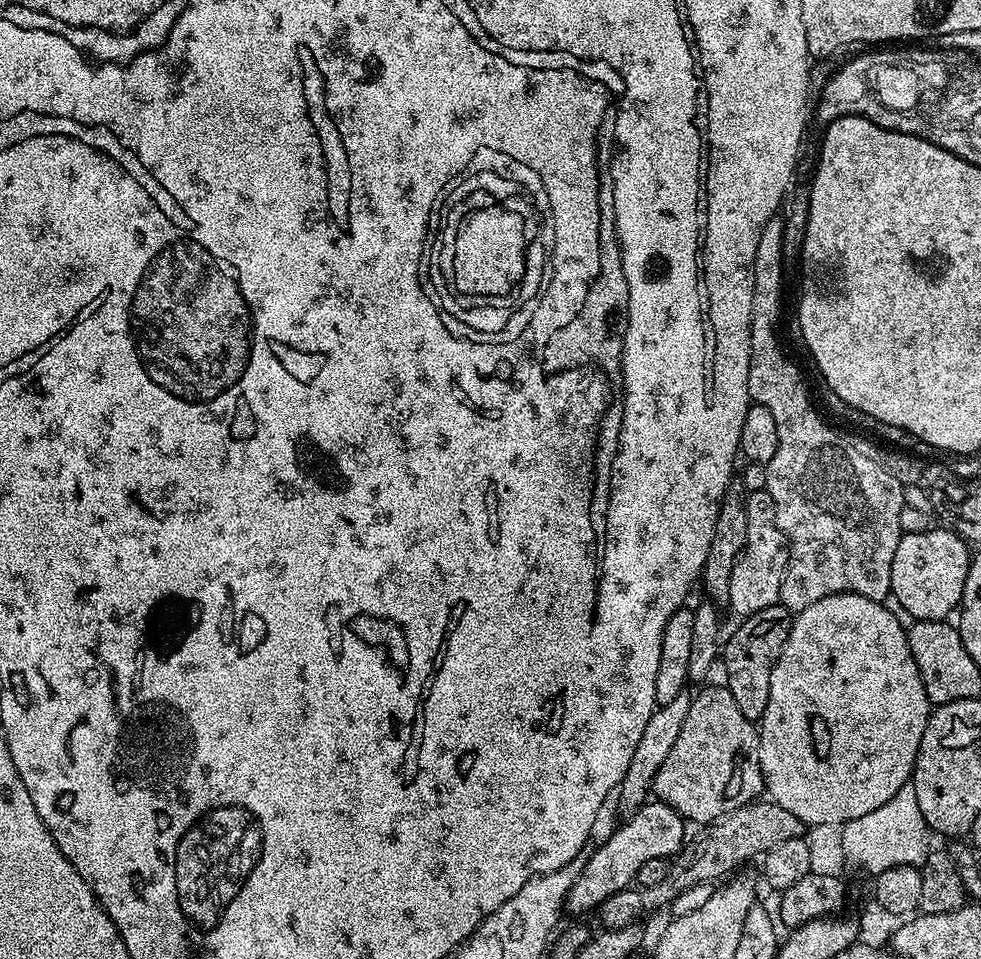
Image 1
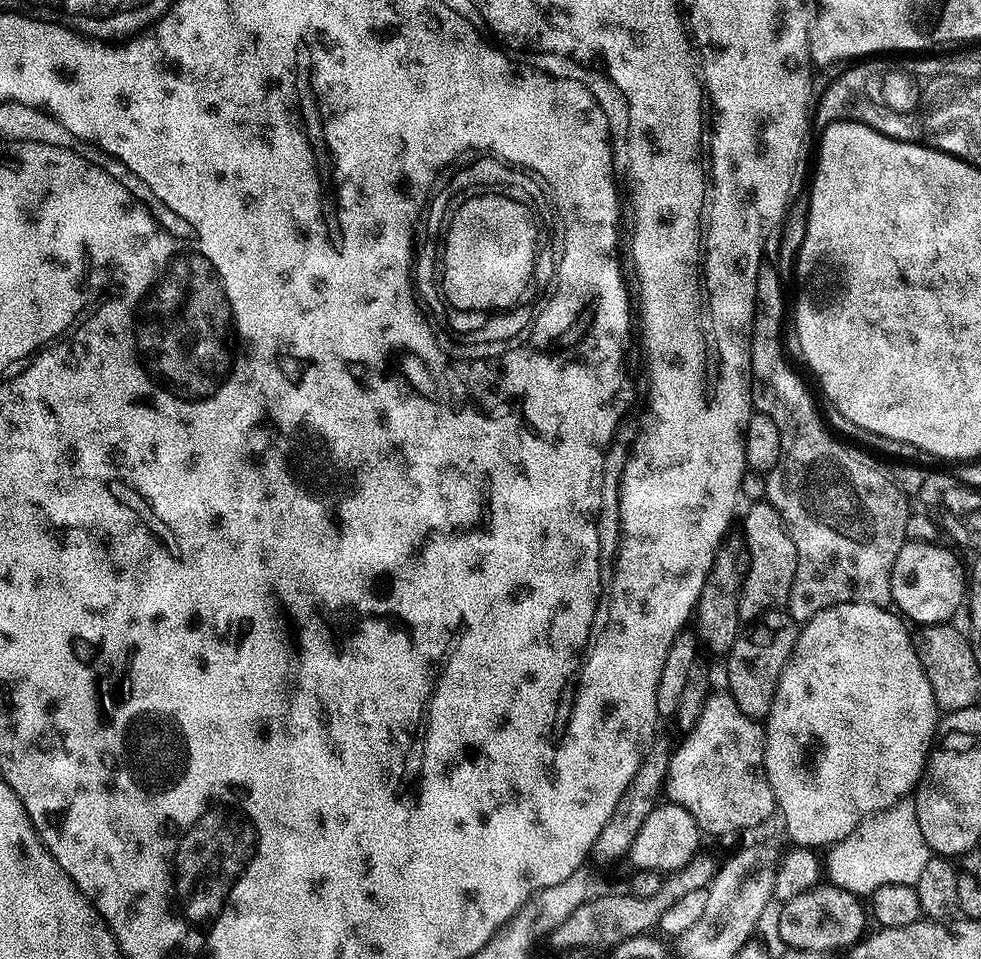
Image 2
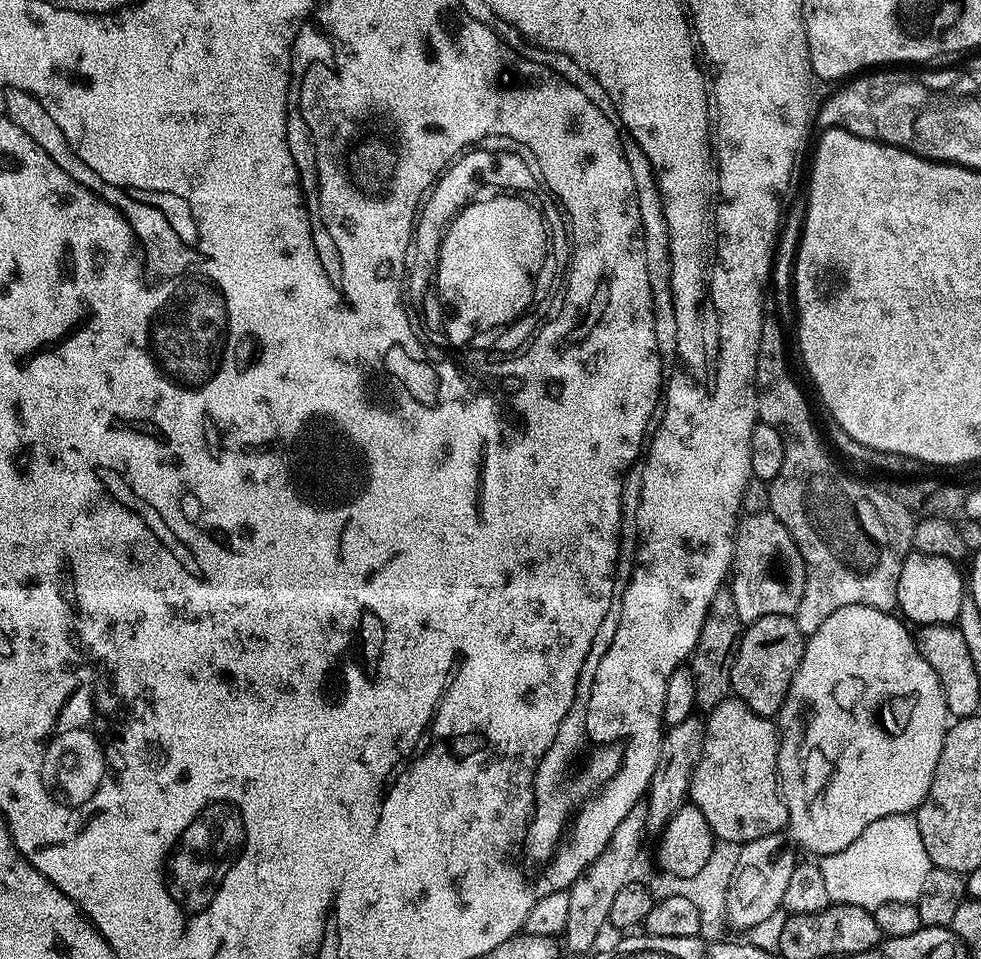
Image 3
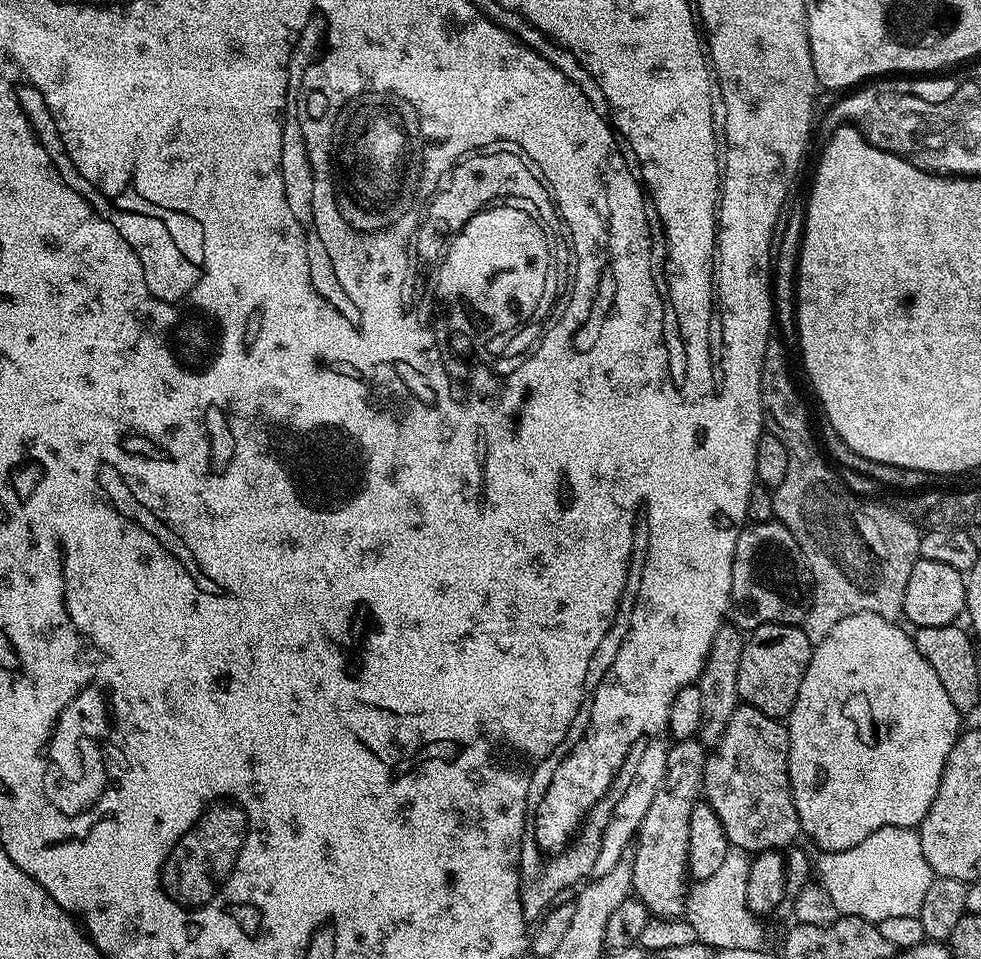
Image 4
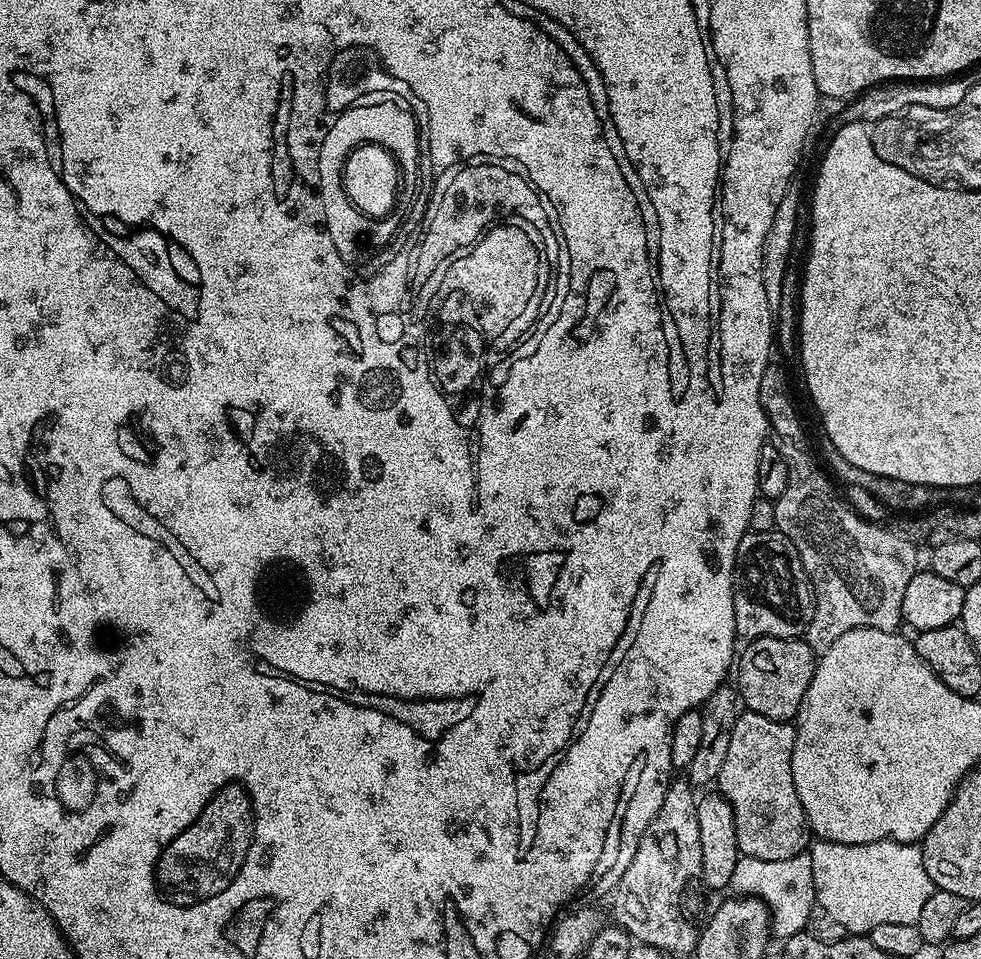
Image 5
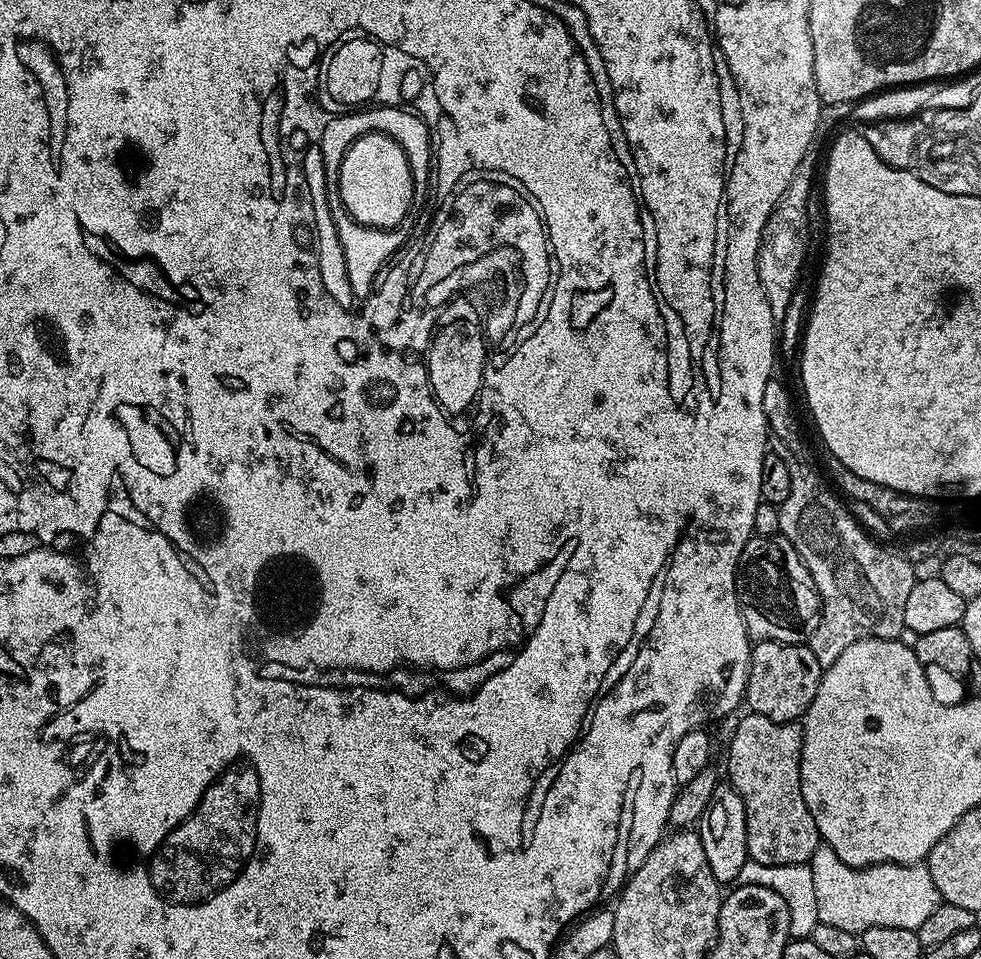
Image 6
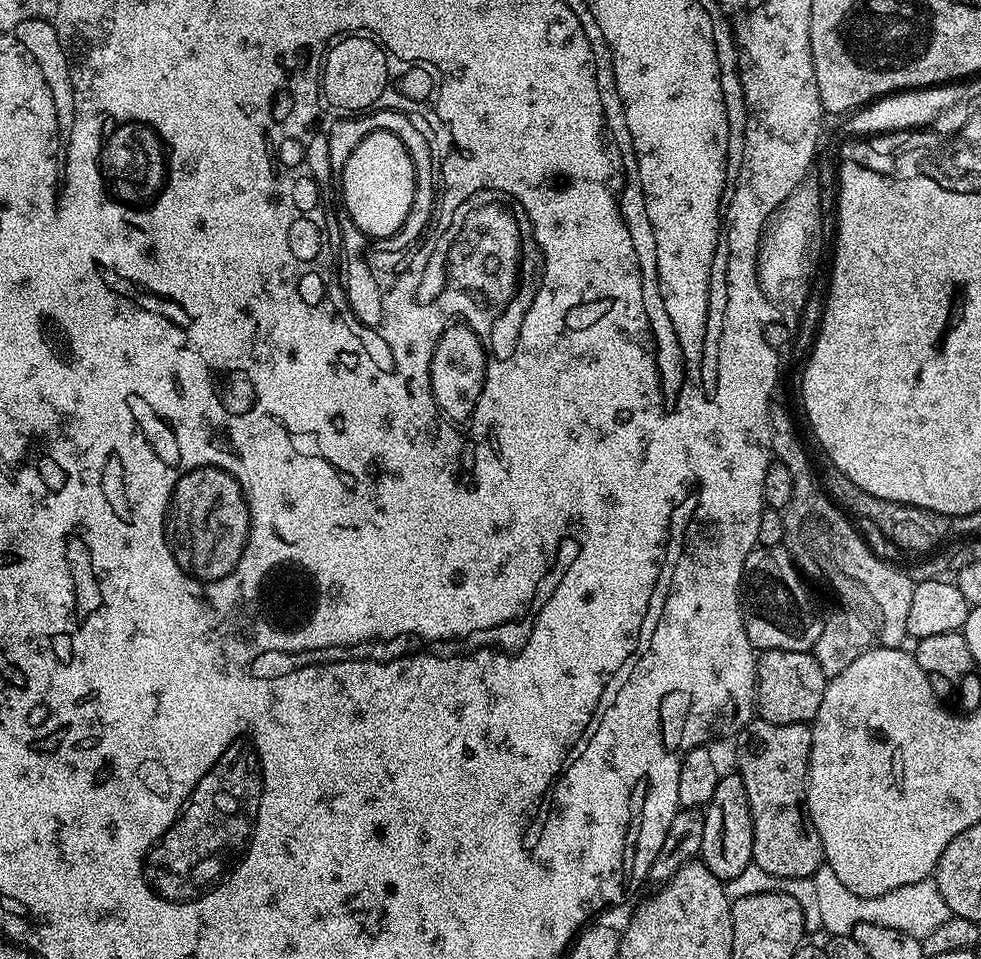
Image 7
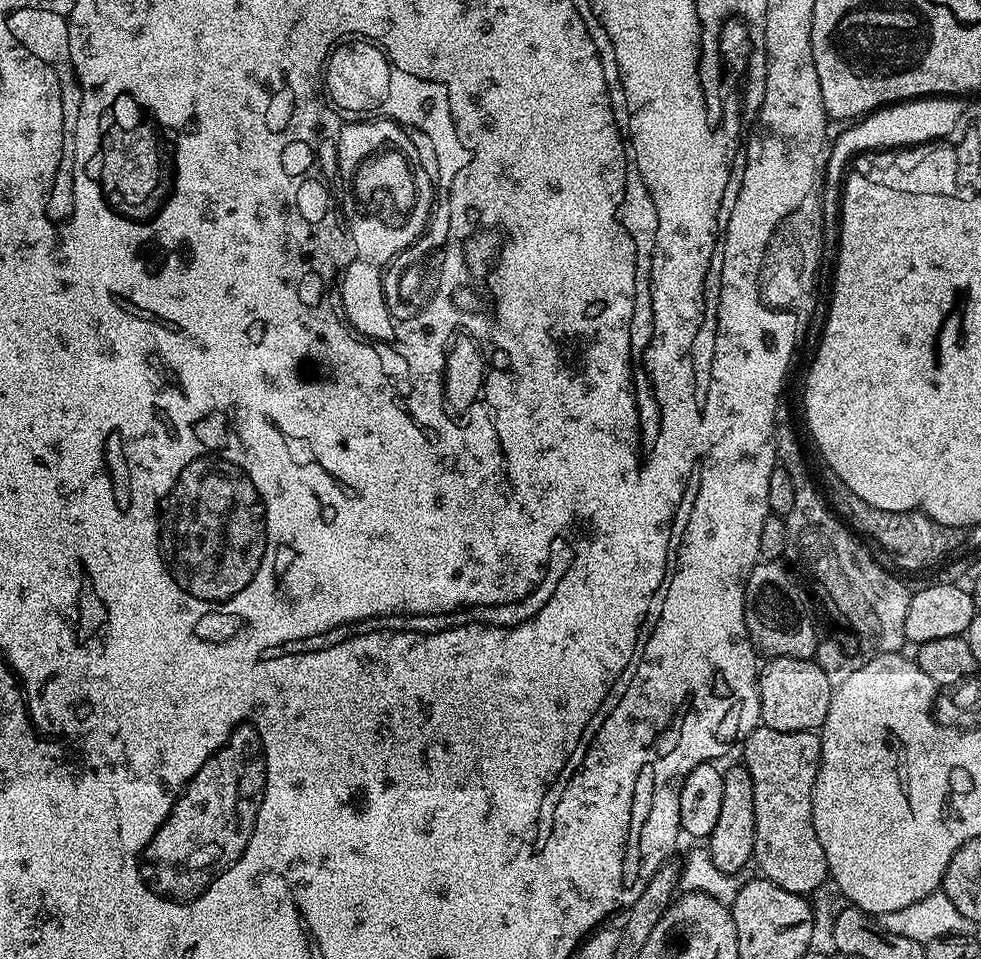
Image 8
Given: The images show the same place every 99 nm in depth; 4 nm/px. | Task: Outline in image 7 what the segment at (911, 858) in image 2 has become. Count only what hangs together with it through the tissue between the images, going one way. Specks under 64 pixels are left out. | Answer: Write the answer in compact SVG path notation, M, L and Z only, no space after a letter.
M822 866L811 877L814 892L818 894L818 910L822 910L822 929L829 937L851 933L858 924L877 924L890 926L894 930L906 930L906 934L914 934L921 938L928 936L942 922L949 918L946 898L942 898L942 890L938 890L935 879L914 882L906 886L898 886L881 896L859 896L854 894L842 882L838 882L838 874L827 866Z

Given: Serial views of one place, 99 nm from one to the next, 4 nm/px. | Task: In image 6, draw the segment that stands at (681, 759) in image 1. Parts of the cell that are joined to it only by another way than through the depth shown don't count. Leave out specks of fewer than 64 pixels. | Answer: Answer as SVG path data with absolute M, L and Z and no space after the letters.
M755 714L747 715L737 722L736 729L732 732L732 741L728 744L727 779L732 789L742 798L742 806L746 806L748 858L754 862L762 862L766 866L809 863L814 850L821 847L822 841L818 826L814 826L814 818L806 806L806 798L802 798L800 759L804 729L796 722L779 724L770 718L762 718Z

